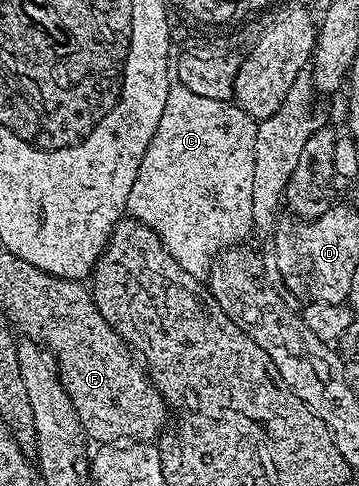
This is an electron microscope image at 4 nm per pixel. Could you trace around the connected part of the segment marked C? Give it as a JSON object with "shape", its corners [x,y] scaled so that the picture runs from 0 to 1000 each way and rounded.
{"shape":[[[504,171],[476,173],[457,237],[446,237],[446,261],[435,261],[435,278],[423,278],[423,294],[401,315],[351,426],[359,444],[401,457],[446,484],[468,525],[479,525],[524,566],[582,572],[599,529],[621,512],[682,498],[674,494],[708,471],[702,368],[716,267],[719,249],[694,241],[660,212],[579,204]]]}

